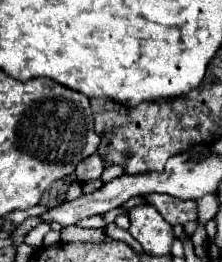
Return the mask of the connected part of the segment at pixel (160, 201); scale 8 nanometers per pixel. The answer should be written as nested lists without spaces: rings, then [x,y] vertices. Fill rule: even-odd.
[[[147,194],[143,196],[147,204],[155,206],[157,212],[171,224],[187,224],[191,220],[197,220],[197,204],[193,200],[177,200],[167,194]]]

